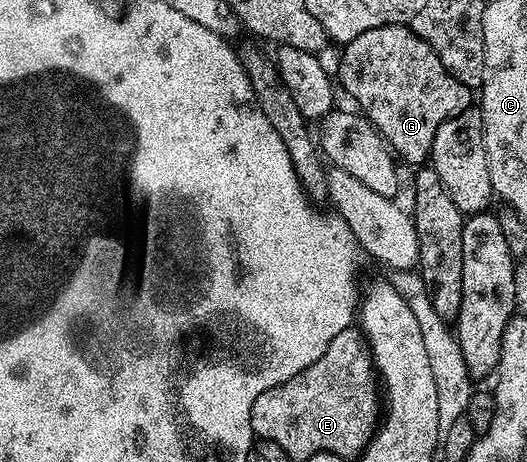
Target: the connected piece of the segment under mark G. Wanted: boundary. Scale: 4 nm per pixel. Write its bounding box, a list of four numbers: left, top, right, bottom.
[339,25,473,165]

